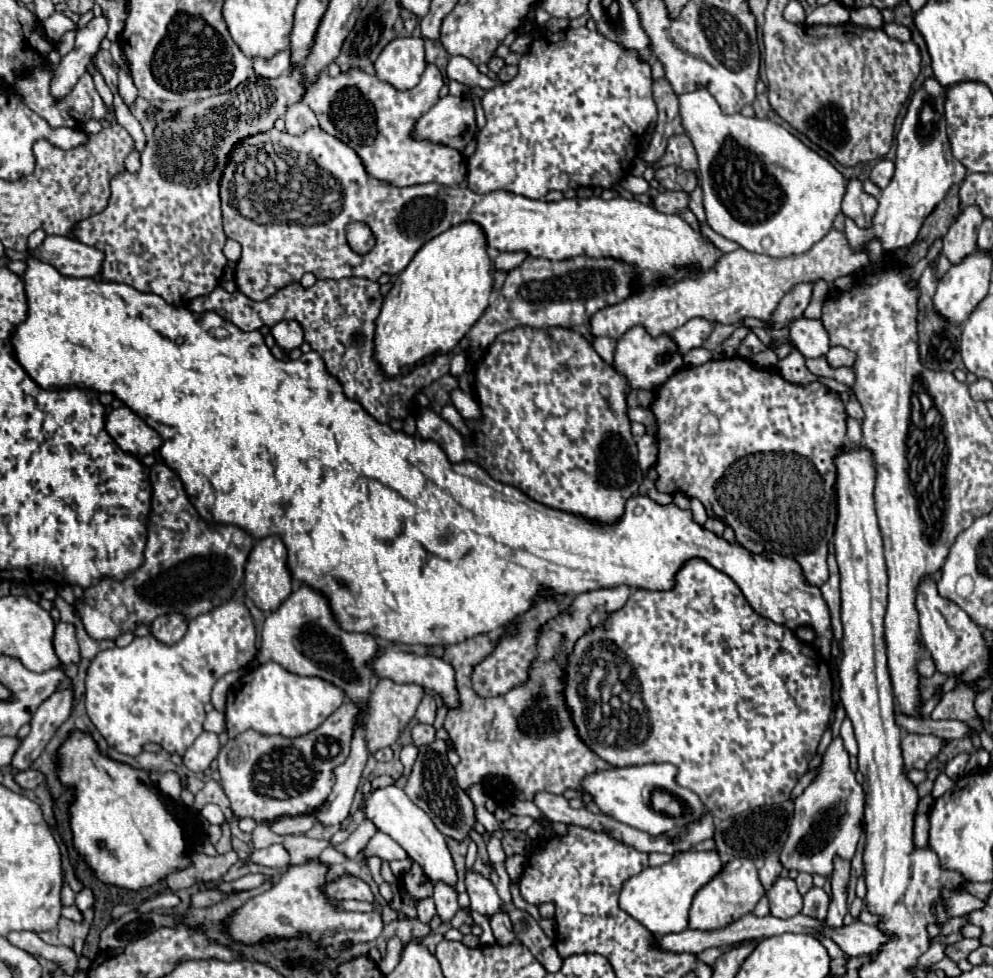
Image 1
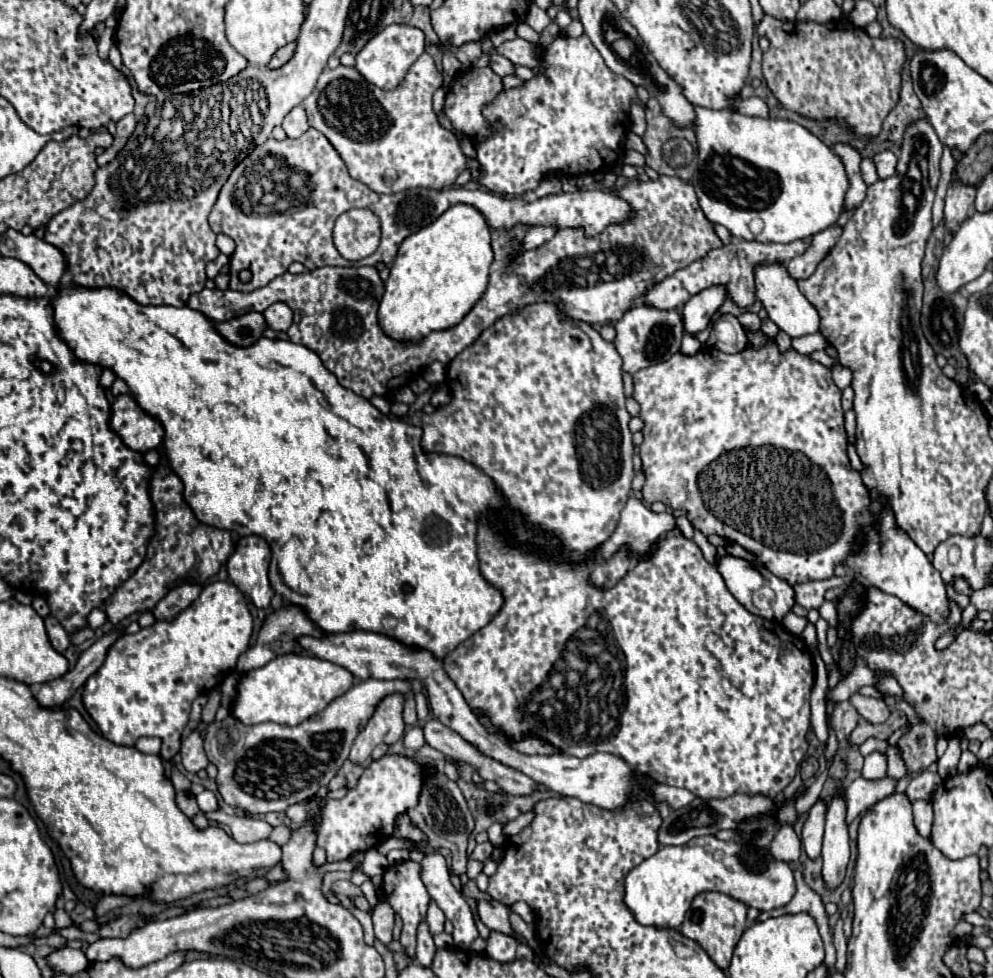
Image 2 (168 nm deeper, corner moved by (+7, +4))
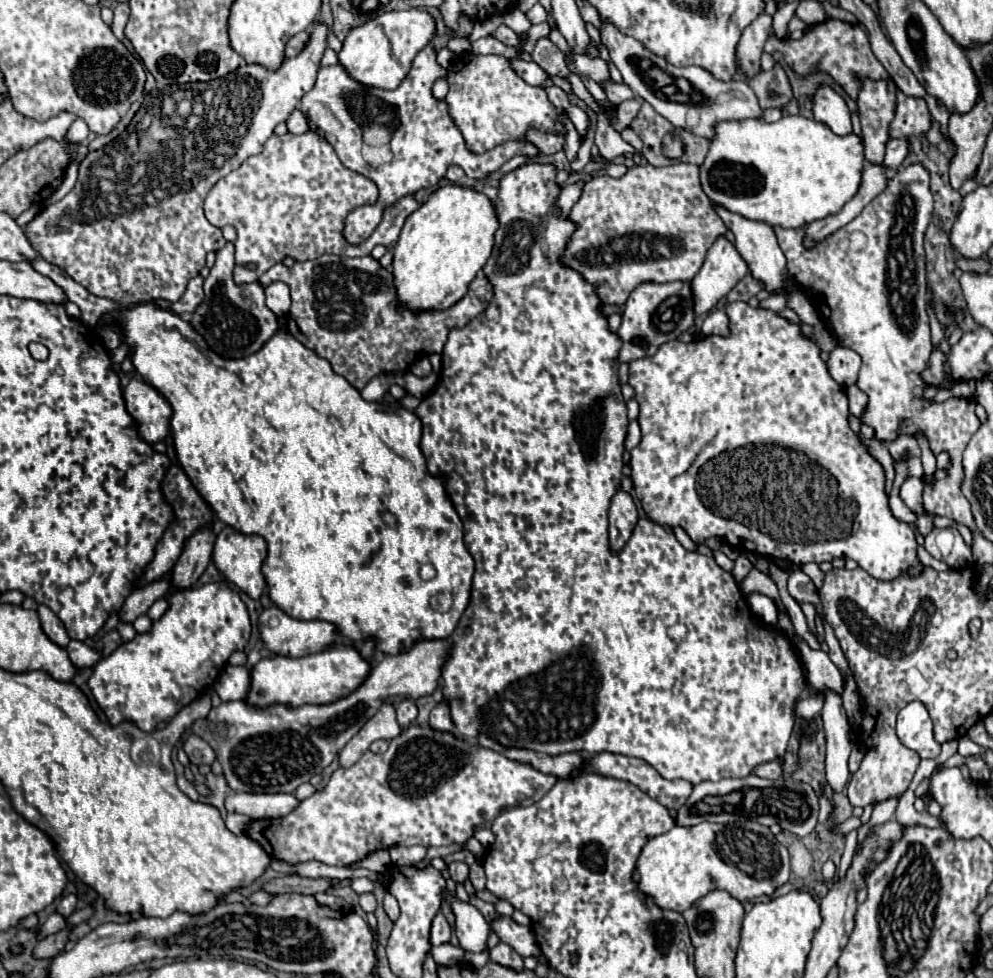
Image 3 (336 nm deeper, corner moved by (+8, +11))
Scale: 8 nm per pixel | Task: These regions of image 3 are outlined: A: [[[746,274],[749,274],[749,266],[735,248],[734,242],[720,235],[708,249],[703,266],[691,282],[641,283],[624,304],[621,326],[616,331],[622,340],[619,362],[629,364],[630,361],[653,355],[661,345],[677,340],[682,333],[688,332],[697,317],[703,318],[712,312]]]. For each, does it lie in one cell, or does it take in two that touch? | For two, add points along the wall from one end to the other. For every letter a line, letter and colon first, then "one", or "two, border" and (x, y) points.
A: two, border (691, 282), (693, 310), (697, 316)

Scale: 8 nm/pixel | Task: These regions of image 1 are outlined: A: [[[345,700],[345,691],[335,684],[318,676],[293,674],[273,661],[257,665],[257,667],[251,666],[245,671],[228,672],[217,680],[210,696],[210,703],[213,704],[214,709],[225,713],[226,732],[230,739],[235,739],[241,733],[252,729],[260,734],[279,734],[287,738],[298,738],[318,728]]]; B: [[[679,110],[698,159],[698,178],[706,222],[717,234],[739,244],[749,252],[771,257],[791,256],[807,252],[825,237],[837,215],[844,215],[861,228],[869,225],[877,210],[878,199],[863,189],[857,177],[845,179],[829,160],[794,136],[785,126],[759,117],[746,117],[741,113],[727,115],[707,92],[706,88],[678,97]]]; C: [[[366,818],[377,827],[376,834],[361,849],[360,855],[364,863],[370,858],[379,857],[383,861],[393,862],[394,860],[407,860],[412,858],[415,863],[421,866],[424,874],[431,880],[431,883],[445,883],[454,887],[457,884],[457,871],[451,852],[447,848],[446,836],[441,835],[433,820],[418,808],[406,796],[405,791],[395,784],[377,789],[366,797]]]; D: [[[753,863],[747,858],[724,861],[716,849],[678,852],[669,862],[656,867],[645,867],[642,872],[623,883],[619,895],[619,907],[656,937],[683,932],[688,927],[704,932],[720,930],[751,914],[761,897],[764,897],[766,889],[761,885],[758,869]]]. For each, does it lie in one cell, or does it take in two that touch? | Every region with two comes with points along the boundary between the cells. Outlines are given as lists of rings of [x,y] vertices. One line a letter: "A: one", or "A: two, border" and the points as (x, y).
A: two, border (243, 671), (227, 691), (224, 712)
B: two, border (846, 179), (845, 191), (841, 201), (841, 213)
C: two, border (378, 831), (386, 833), (408, 856)
D: two, border (726, 861), (722, 870), (692, 898), (687, 917), (688, 926)

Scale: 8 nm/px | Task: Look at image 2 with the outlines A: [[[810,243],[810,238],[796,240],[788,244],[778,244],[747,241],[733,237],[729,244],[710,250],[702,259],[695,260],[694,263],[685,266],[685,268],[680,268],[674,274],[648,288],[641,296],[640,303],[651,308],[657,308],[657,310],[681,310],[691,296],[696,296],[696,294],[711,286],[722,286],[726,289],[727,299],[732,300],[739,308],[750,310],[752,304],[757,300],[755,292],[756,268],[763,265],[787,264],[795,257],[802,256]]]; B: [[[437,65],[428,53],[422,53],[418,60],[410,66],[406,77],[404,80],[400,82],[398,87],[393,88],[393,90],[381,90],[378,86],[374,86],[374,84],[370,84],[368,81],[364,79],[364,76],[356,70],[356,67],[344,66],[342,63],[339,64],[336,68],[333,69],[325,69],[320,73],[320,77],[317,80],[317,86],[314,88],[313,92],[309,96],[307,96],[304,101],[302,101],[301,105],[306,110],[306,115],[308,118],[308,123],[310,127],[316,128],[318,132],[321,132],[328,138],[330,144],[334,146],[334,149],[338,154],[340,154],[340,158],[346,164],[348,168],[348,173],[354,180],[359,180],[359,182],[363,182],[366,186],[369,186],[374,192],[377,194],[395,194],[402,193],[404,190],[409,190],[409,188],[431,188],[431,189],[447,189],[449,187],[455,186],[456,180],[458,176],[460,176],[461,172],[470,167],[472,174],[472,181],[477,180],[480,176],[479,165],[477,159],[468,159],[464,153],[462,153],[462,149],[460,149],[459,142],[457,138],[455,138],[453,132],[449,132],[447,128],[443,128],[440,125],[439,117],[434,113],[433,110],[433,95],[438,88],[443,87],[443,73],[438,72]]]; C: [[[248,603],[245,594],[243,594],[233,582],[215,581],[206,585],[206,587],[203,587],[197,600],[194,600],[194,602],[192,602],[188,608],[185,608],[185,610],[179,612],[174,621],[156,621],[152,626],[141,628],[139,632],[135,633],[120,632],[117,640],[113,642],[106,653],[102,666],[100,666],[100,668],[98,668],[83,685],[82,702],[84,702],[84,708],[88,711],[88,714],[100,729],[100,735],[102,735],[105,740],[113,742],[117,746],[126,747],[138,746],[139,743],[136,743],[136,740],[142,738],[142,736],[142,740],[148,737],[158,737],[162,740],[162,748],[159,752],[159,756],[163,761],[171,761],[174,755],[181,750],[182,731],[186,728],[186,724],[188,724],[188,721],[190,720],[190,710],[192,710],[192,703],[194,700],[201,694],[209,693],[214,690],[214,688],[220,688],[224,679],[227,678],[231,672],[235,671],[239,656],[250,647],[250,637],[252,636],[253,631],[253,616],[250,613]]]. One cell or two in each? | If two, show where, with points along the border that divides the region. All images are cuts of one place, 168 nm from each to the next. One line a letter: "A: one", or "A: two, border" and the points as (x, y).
A: one
B: one
C: one

